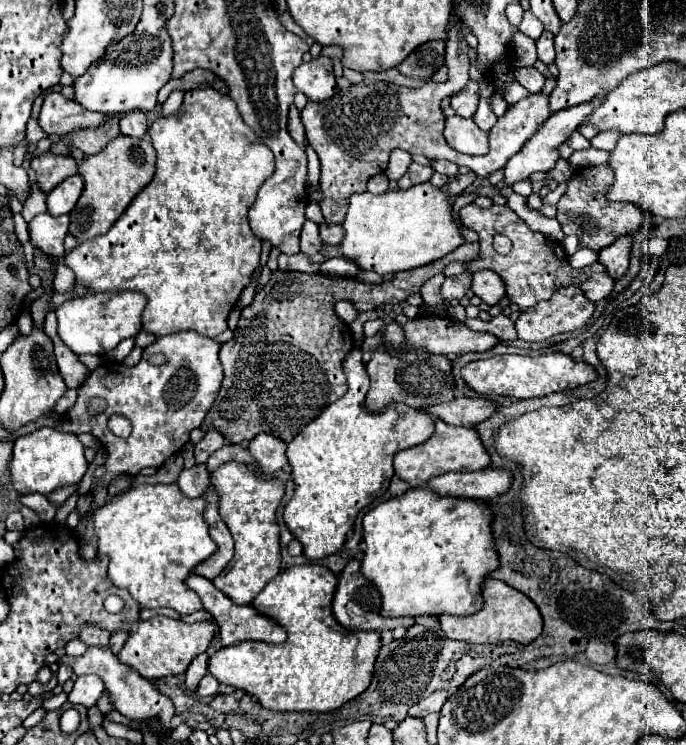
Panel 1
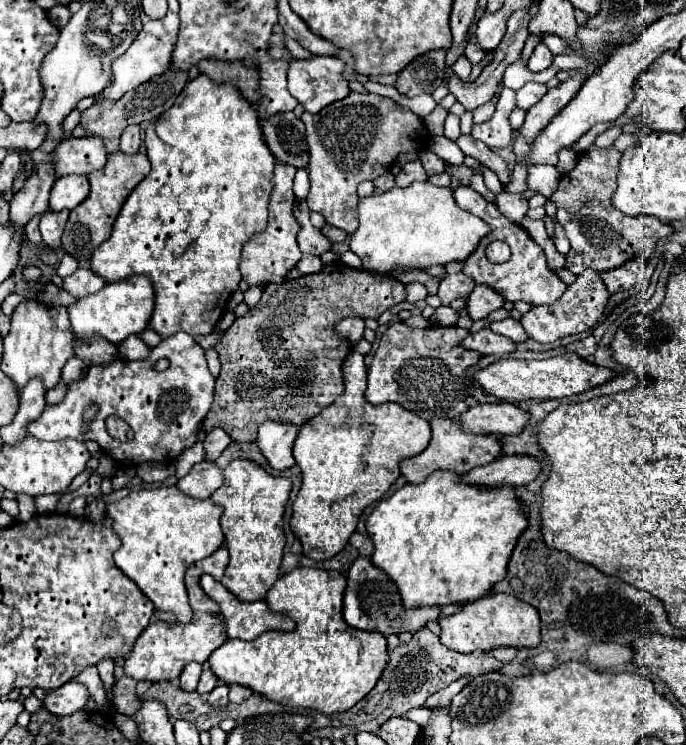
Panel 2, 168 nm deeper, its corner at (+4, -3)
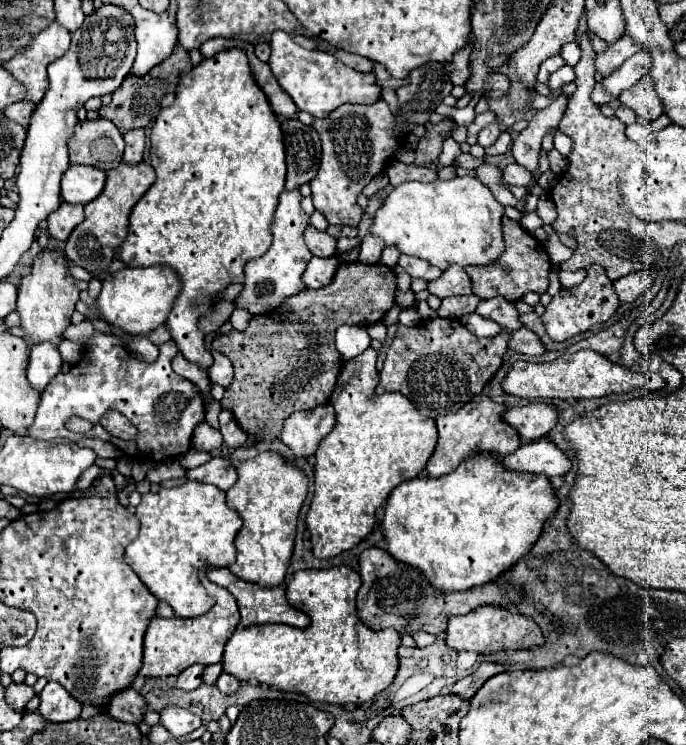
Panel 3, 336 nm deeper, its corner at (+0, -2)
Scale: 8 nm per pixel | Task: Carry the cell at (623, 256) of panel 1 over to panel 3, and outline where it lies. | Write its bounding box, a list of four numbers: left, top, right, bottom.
[614,270,652,302]

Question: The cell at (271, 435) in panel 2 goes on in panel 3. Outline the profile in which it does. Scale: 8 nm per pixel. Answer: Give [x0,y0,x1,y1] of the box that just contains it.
[280,404,336,458]

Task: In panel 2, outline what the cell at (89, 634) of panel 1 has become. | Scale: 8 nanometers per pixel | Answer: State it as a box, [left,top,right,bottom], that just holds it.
[98,659,114,691]

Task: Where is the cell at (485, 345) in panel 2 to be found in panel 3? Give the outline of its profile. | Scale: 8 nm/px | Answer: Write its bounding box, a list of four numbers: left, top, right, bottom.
[510,328,546,356]

